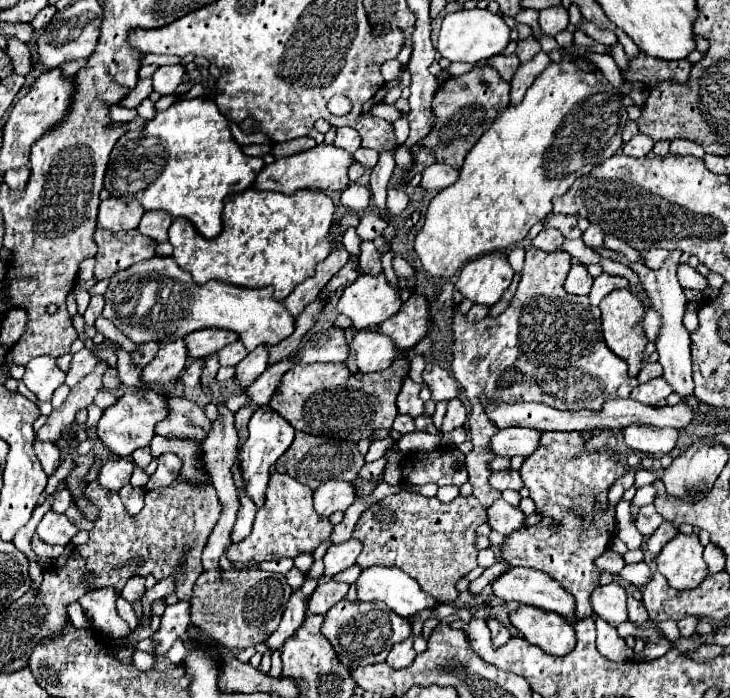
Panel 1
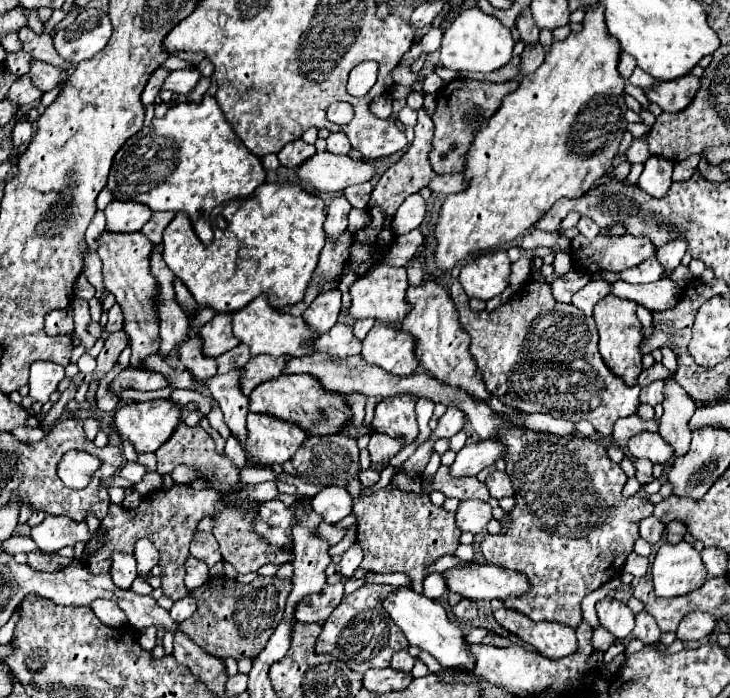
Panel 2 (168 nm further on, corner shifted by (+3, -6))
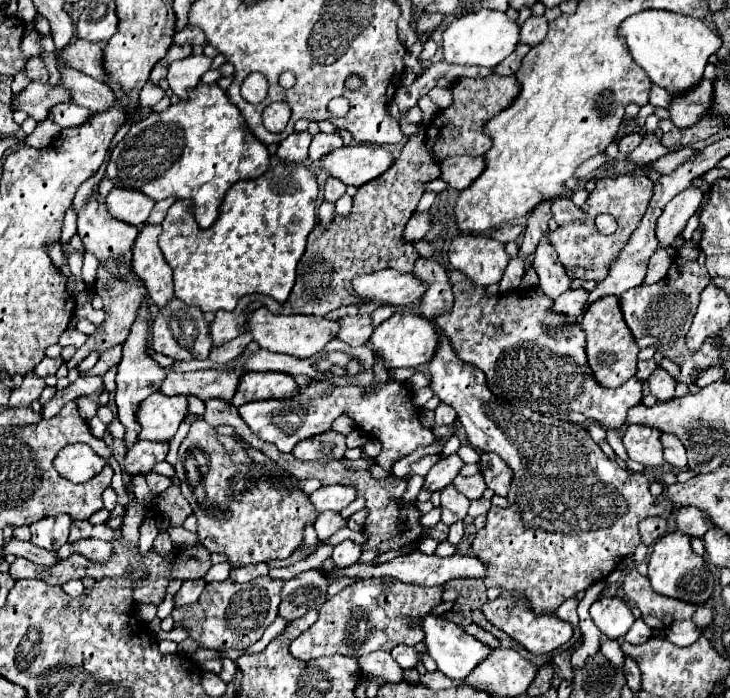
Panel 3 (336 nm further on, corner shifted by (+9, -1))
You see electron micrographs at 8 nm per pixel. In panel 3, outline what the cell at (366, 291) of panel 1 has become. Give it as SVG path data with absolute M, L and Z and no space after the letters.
M378 270L354 278L354 292L378 304L392 304L404 308L418 302L424 296L428 284L418 280L414 274L404 274L398 270Z

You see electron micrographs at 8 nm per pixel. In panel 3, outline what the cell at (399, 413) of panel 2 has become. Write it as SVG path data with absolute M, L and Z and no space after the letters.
M380 354L374 356L374 380L370 384L372 392L366 394L362 386L334 386L330 382L312 380L298 388L298 394L286 400L258 400L248 402L238 408L242 420L252 428L266 442L274 442L280 452L290 452L298 442L324 434L332 430L332 424L338 416L350 416L356 426L366 432L370 438L378 438L382 442L380 455L376 457L376 464L384 470L392 470L392 462L412 454L420 446L432 444L436 438L430 428L424 428L420 422L420 408L412 404L408 388L400 382L392 382L392 372L384 366Z

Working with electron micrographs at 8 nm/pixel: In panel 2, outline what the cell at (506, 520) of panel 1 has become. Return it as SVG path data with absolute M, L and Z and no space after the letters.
M478 499L460 501L460 507L456 511L456 525L462 531L484 533L490 521L492 521L492 507L488 503Z

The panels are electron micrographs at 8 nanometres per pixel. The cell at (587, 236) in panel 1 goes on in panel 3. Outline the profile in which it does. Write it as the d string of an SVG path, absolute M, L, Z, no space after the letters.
M564 194L564 198L554 198L552 200L552 212L554 212L554 220L558 224L564 224L564 222L570 222L574 218L582 218L584 216L580 212L580 208L574 206L570 196L566 196L566 194Z

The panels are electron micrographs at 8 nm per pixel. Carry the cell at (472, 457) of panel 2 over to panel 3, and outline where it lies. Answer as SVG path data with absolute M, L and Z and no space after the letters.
M452 454L452 456L446 456L442 458L438 464L432 466L432 470L426 474L424 478L424 484L422 488L434 492L434 490L442 490L444 486L448 486L454 476L458 474L458 470L462 468L462 460L458 458L458 454Z

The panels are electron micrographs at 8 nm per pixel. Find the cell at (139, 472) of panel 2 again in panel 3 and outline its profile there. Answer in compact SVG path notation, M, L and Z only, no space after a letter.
M140 440L128 450L124 468L128 474L148 474L158 462L164 462L168 454L168 442L144 442Z

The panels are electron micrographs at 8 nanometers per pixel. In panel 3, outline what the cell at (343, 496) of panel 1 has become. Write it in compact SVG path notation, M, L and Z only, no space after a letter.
M332 484L332 486L322 486L314 494L310 494L312 504L316 510L332 510L332 512L342 512L352 500L356 498L354 486L344 486L344 484Z

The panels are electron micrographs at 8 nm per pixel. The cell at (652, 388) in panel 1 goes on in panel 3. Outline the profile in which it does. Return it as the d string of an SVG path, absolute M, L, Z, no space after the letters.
M658 366L652 376L650 376L650 390L652 394L660 400L660 402L666 402L666 400L672 400L674 398L674 388L676 388L676 378L672 378L662 366Z

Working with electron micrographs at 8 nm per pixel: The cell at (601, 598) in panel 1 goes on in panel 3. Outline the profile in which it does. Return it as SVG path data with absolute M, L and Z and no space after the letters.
M598 598L590 606L590 616L598 630L612 640L626 636L630 626L634 624L634 616L622 598Z

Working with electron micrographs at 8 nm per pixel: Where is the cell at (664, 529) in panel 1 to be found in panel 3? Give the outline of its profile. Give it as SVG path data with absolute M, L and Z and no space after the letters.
M686 506L686 508L680 508L680 510L678 510L676 528L678 528L682 534L702 538L702 536L712 528L712 522L708 522L706 514L700 512L696 506Z

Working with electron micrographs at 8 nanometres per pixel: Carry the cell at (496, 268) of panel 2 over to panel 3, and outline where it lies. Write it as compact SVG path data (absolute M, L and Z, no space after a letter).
M458 234L450 244L448 258L476 286L498 284L510 262L504 244L486 234Z

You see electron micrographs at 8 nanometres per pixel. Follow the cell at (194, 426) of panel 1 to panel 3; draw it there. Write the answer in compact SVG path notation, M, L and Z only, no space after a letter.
M200 418L192 422L186 440L180 444L176 476L182 482L180 490L184 498L190 502L192 512L198 518L200 544L210 552L226 554L230 564L256 564L272 558L288 558L304 540L304 526L314 524L320 512L312 506L308 494L302 492L298 480L272 474L272 470L264 470L262 466L256 466L250 460L234 462L236 458L232 450L244 450L244 446L240 446L234 436L220 436L216 428L212 428Z

